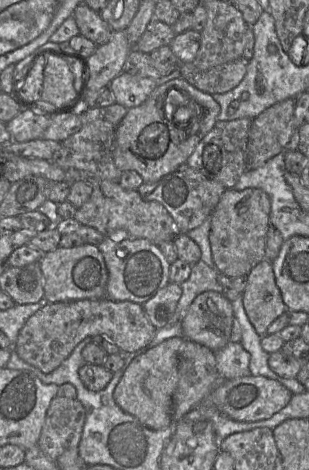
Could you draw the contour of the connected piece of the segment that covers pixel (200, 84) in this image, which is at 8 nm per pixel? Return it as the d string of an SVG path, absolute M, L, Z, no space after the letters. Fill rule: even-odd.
M242 57L230 63L219 65L207 71L200 71L192 63L179 63L181 77L197 89L208 94L223 94L237 87L246 75L248 61Z

